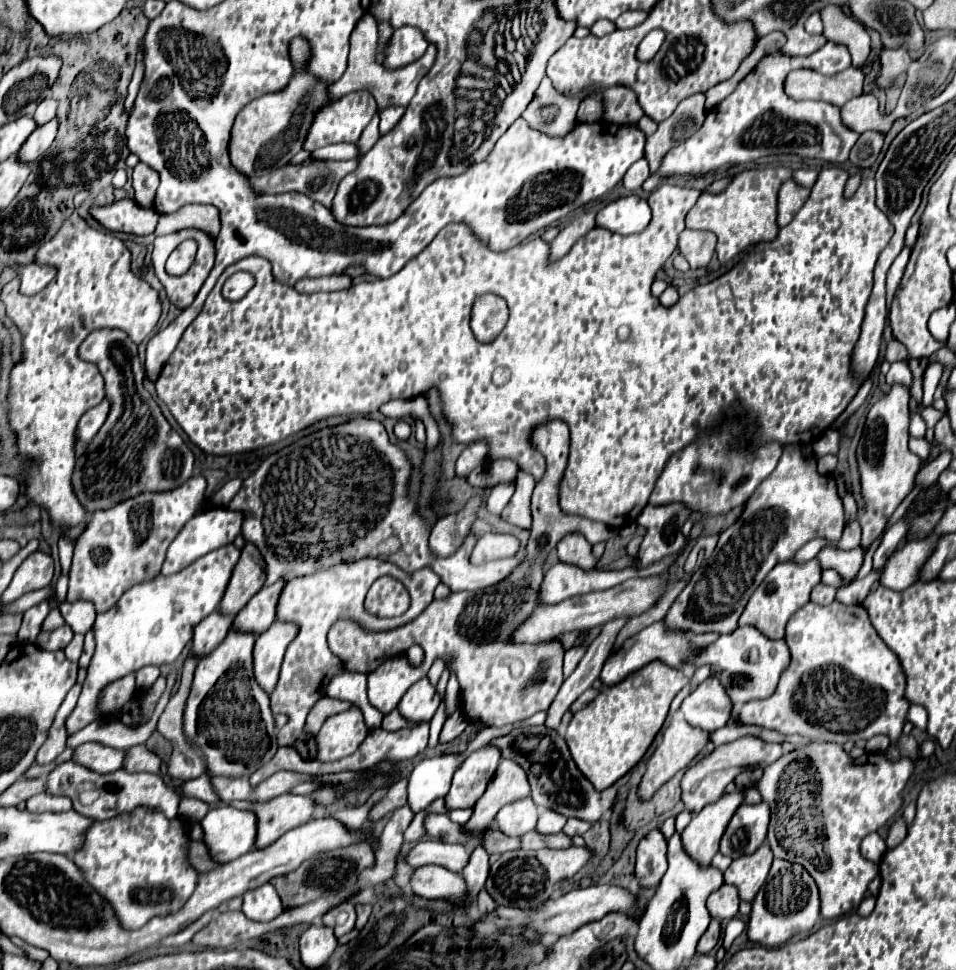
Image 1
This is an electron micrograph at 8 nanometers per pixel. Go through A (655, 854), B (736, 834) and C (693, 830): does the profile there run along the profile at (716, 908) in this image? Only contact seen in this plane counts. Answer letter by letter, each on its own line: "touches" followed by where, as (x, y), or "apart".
A: apart
B: apart
C: apart

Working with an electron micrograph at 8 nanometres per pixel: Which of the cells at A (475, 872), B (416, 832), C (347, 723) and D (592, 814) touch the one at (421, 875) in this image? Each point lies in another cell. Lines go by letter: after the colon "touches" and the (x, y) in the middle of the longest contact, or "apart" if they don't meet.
A: touches (465, 886)
B: apart
C: apart
D: apart

